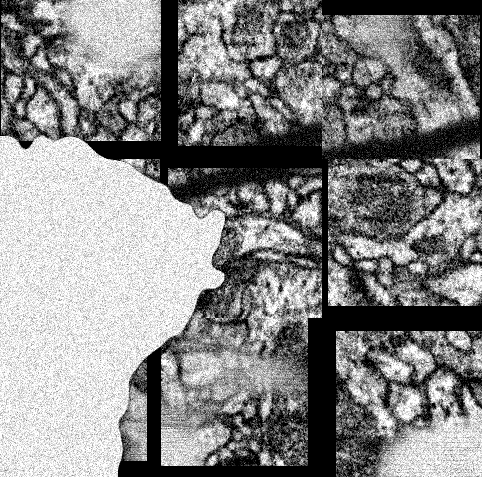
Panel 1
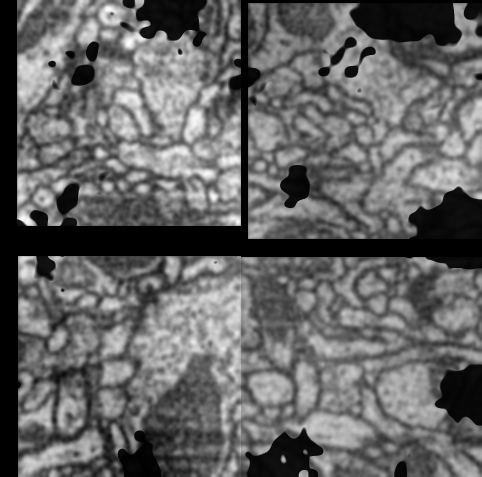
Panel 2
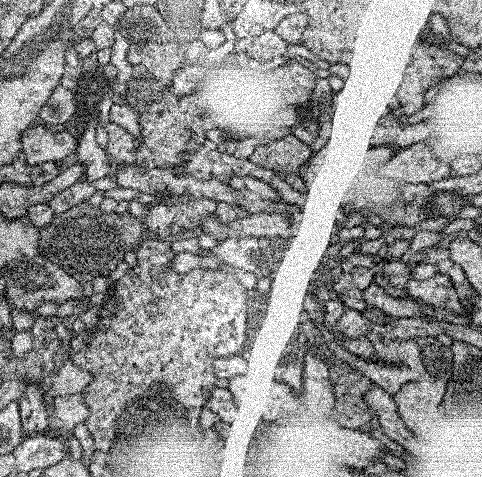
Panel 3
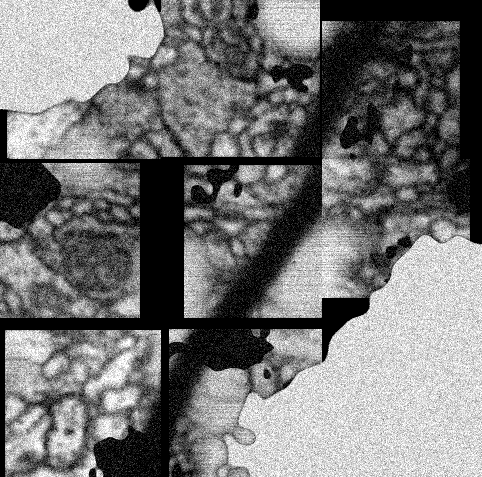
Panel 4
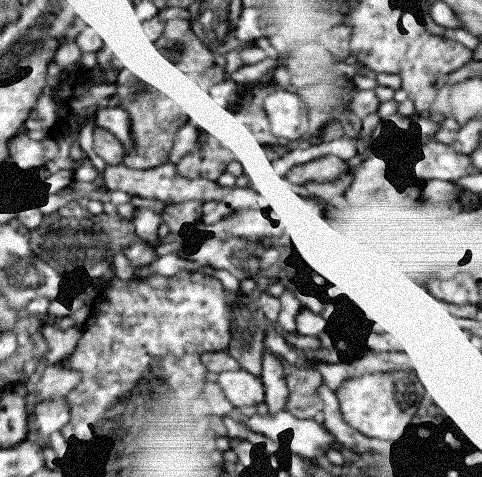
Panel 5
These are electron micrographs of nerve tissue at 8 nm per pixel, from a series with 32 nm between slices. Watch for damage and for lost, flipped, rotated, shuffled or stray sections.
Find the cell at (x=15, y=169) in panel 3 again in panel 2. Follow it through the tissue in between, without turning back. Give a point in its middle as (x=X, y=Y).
(x=25, y=159)

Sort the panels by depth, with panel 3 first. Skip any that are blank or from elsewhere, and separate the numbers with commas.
3, 5, 2, 4, 1

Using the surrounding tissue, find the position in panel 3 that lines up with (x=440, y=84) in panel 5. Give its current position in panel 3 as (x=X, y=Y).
(x=431, y=92)

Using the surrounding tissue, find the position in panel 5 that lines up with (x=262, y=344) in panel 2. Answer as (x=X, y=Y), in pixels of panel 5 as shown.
(x=232, y=346)

